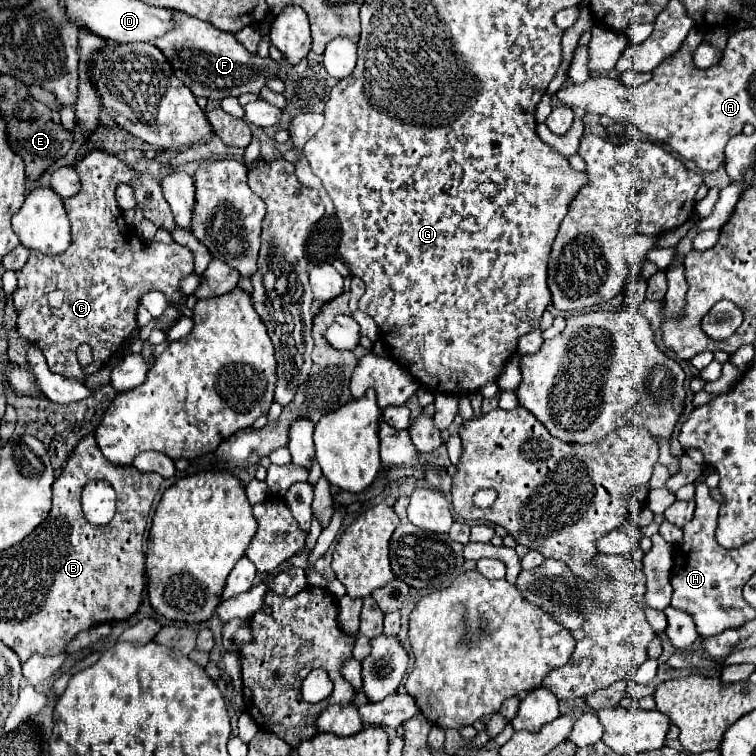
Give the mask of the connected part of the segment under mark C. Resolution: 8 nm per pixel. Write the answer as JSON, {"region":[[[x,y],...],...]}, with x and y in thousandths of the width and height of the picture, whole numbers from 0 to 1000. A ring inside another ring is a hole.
{"region":[[[118,197],[110,208],[99,210],[97,224],[104,231],[107,253],[86,263],[86,279],[94,292],[94,324],[86,335],[70,340],[41,332],[33,353],[20,358],[22,382],[17,388],[17,406],[22,411],[22,440],[62,470],[65,488],[89,501],[104,501],[107,507],[112,507],[112,501],[128,493],[136,483],[142,483],[147,470],[157,464],[163,451],[179,440],[181,435],[179,414],[184,393],[192,385],[200,382],[213,385],[221,393],[224,403],[237,401],[242,396],[237,377],[247,364],[255,364],[255,335],[247,327],[231,321],[224,306],[210,303],[202,319],[197,321],[200,337],[205,337],[205,353],[197,348],[194,327],[187,327],[187,316],[181,313],[179,303],[165,298],[163,279],[157,276],[152,263],[155,245],[171,242],[184,231],[173,218],[168,218],[165,213],[155,210],[152,205],[136,197]],[[110,454],[115,454],[123,464],[123,480],[112,488],[102,480],[99,470],[99,462]]]}

